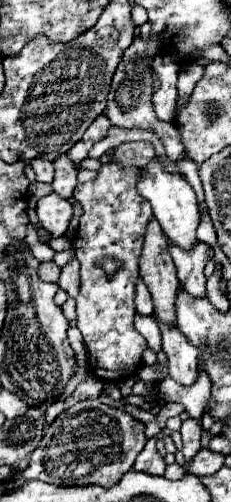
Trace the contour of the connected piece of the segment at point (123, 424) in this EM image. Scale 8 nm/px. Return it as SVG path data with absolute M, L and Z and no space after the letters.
M83 400L77 402L71 410L65 410L45 432L41 444L31 454L31 466L23 472L25 480L43 480L57 486L85 486L85 484L117 484L125 472L131 470L135 464L137 454L145 448L147 436L145 436L145 424L133 420L125 410L111 408L103 404L101 400Z

